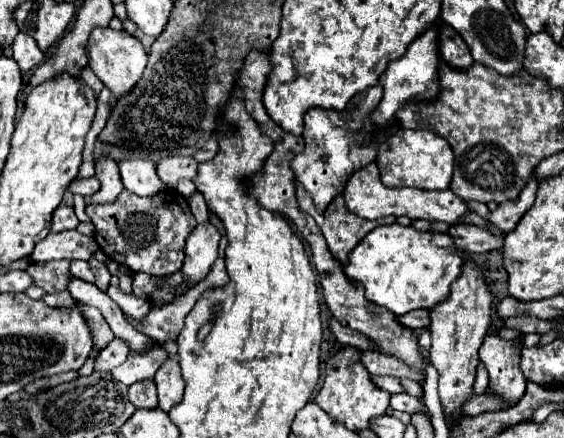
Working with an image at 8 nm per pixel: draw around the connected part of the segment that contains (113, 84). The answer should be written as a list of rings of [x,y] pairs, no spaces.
[[[109,26],[93,28],[87,44],[87,56],[89,56],[89,66],[103,80],[103,84],[113,92],[115,98],[127,94],[139,82],[147,66],[147,52],[143,44],[127,30],[113,30]]]

